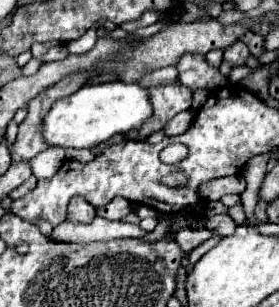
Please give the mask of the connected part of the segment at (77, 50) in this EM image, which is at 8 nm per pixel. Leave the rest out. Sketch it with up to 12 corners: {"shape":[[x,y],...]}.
{"shape":[[98,27],[67,43],[69,54],[90,51],[98,39]]}

